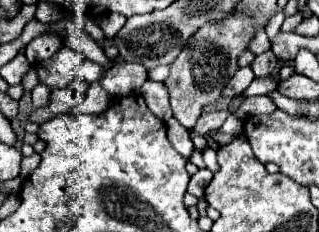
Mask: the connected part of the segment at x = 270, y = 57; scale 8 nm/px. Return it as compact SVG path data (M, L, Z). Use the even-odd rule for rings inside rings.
M264 52L264 54L260 54L260 56L254 58L252 70L254 70L256 76L270 76L272 70L276 68L276 62L278 60L276 60L276 56L272 52Z

